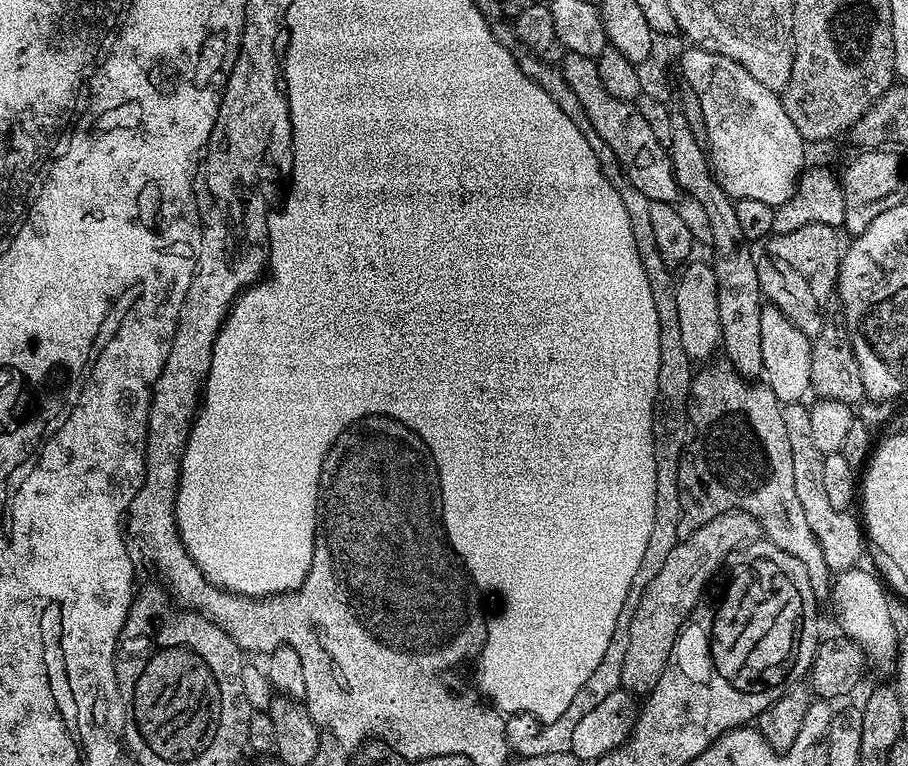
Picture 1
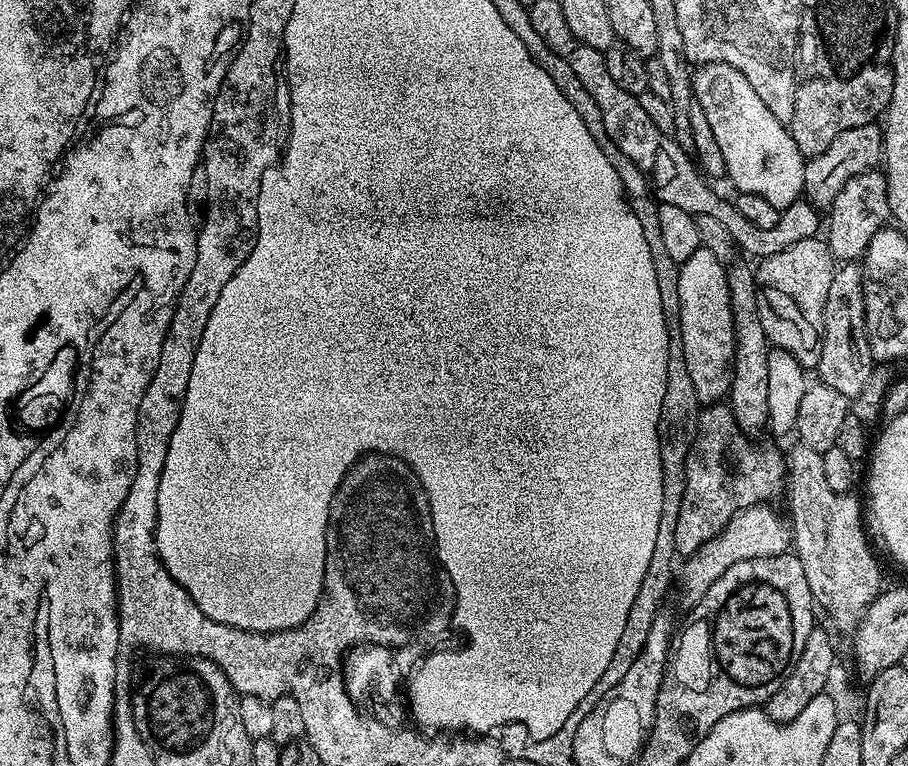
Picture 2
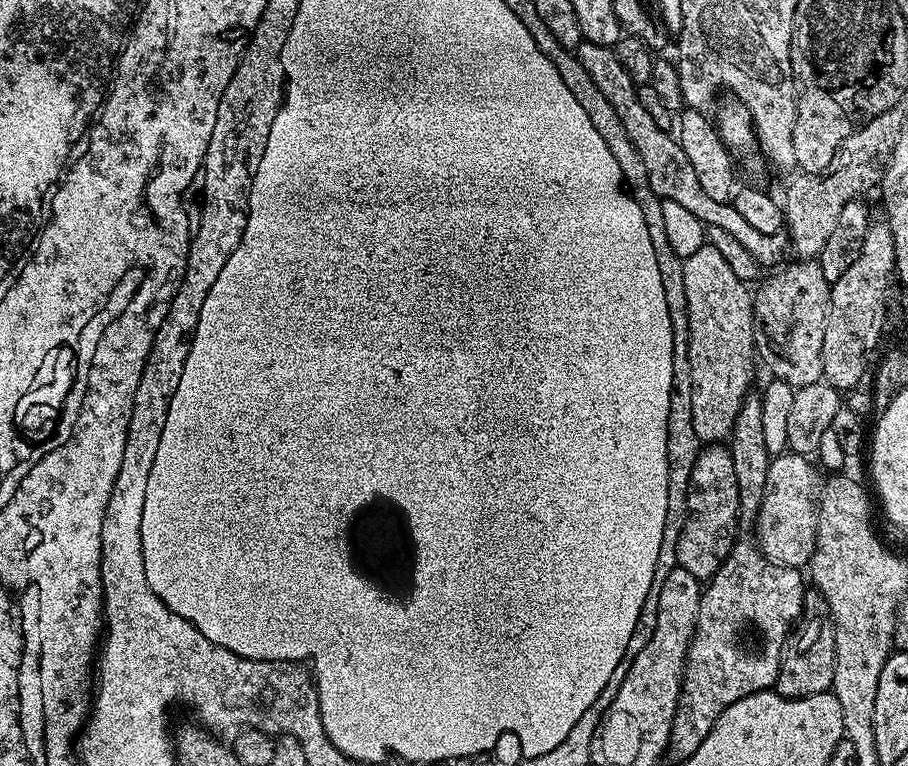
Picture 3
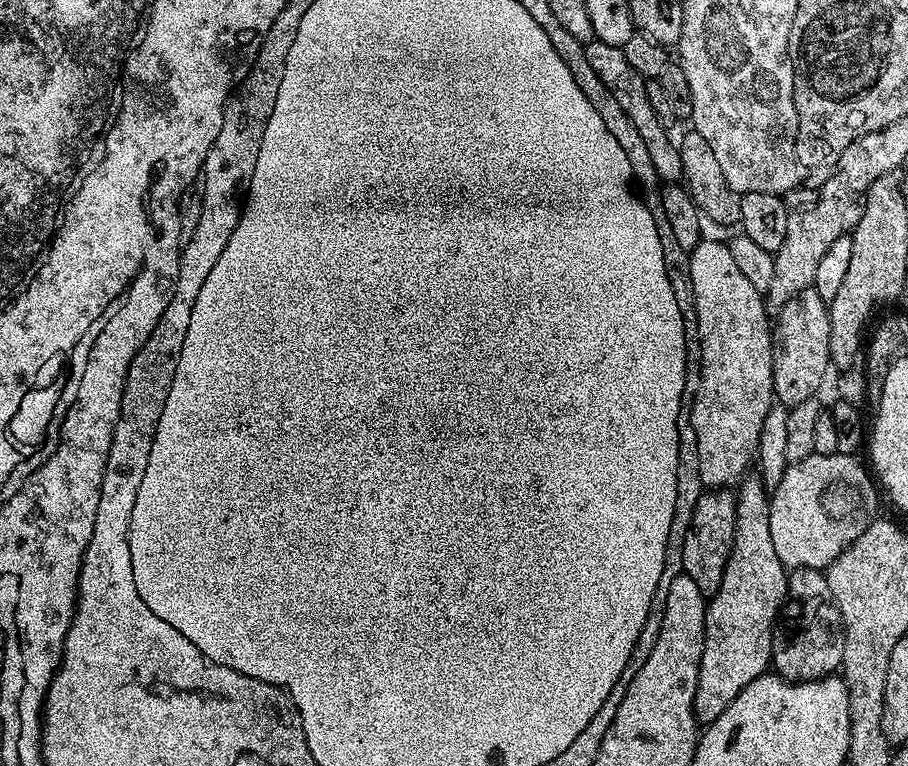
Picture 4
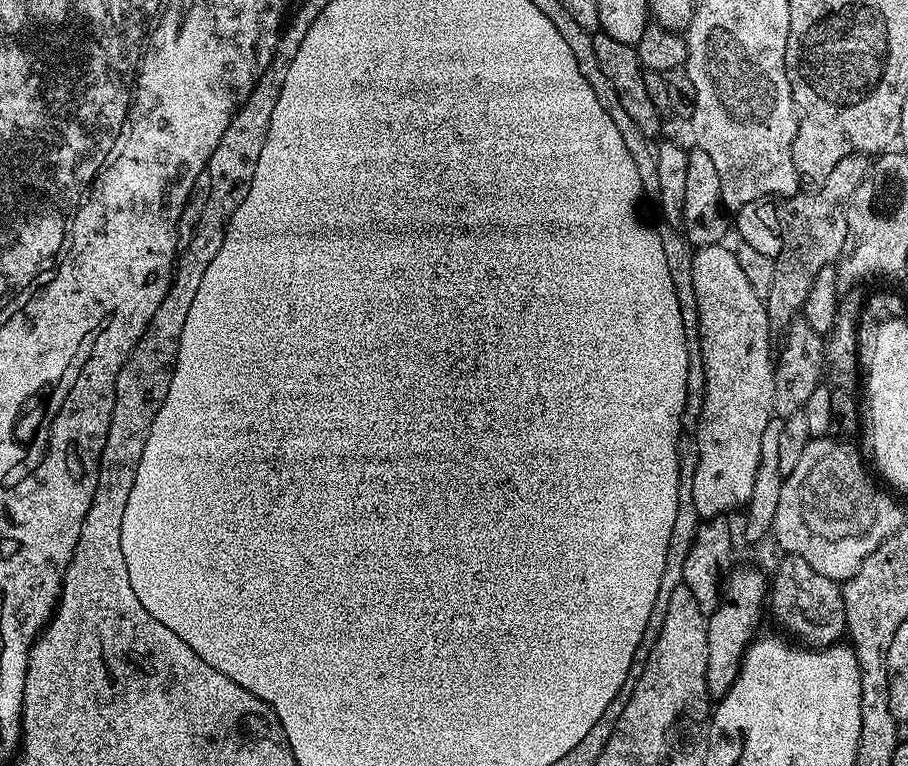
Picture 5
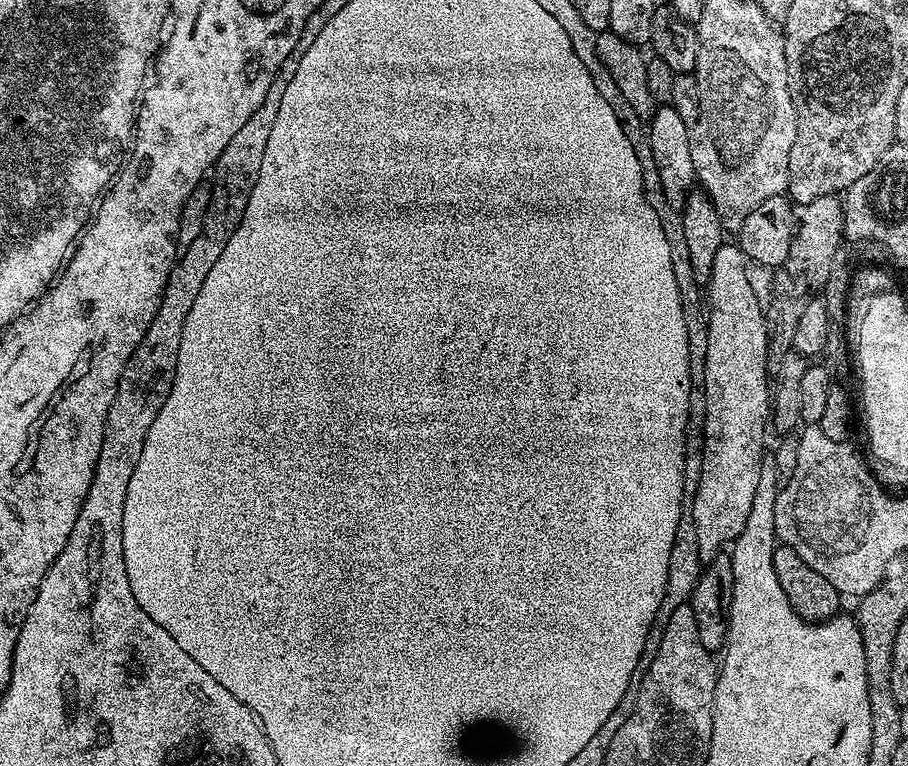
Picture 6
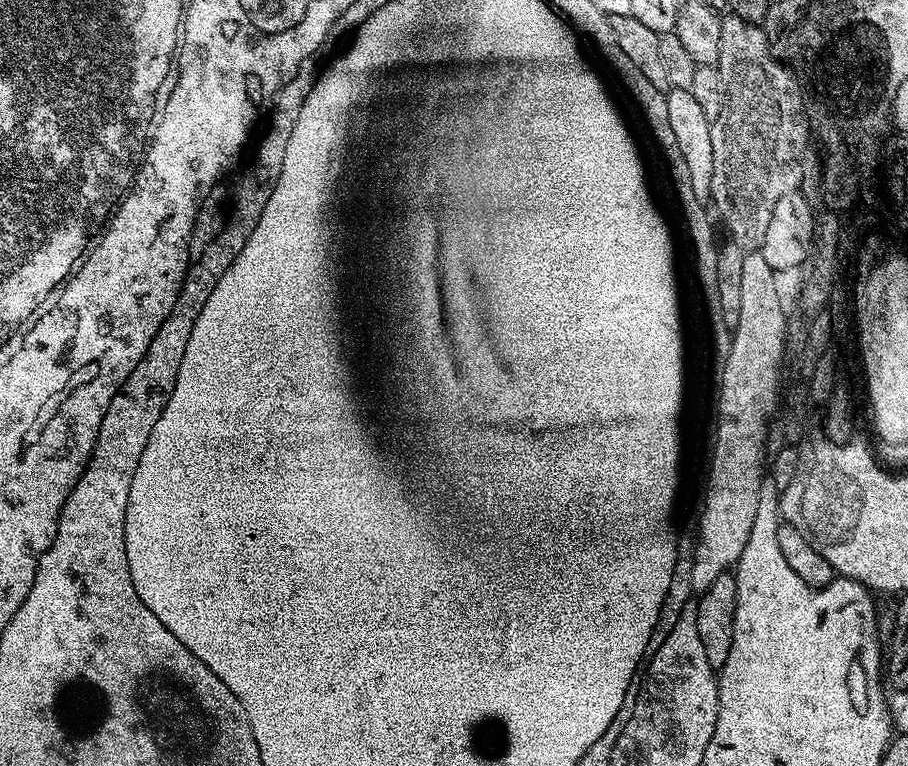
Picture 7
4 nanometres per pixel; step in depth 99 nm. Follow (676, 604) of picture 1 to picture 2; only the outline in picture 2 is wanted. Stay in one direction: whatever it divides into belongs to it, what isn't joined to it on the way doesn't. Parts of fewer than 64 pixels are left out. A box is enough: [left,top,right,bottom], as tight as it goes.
[678,503,792,610]

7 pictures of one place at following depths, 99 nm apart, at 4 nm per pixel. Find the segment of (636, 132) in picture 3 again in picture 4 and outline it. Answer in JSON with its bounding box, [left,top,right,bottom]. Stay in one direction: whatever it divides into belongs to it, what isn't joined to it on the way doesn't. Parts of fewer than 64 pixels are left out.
[584,39,683,182]

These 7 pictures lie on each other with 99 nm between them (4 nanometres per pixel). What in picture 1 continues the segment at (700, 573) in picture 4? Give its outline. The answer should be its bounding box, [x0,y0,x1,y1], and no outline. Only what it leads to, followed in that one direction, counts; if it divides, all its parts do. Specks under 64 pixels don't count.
[678,358,833,601]

